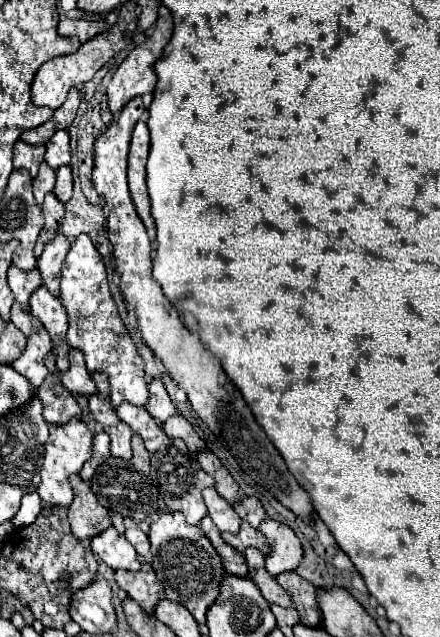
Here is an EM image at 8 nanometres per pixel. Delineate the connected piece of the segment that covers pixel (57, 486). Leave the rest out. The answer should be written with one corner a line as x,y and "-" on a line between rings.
71,419
63,425
49,425
49,439
45,443
45,455
41,465
41,485
37,493
49,505
69,505
73,501
73,491
69,485
69,475
79,473
83,463
91,457
91,439
93,431
81,419

